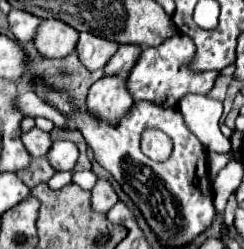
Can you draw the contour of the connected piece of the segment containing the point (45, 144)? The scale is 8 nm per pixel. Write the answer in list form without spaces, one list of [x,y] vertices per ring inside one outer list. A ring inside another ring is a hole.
[[[32,129],[32,131],[24,133],[22,141],[24,141],[24,145],[26,145],[26,149],[30,151],[32,157],[44,157],[52,147],[50,133],[44,133],[40,129]]]

